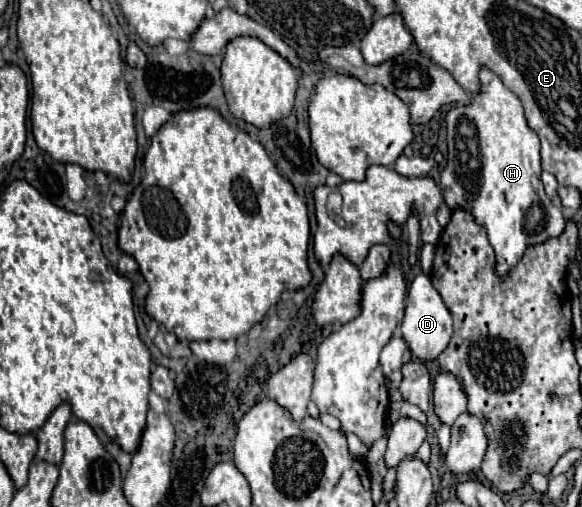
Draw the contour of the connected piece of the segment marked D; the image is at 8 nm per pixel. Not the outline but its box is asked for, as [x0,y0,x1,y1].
[402,273,452,361]

